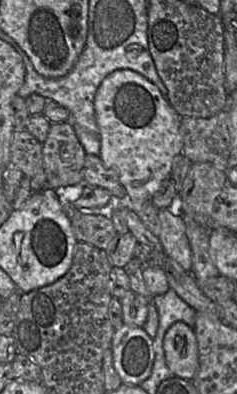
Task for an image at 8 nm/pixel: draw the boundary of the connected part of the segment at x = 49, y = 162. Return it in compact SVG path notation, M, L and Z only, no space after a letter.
M70 121L51 124L42 155L47 187L56 190L83 181L85 151Z

